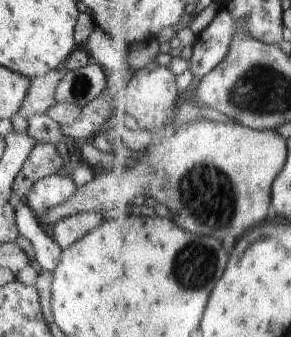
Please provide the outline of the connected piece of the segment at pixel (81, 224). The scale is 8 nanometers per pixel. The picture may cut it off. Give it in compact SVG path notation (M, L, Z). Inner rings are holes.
M79 212L79 214L62 218L59 222L52 224L48 230L55 242L62 249L66 249L90 231L95 230L107 217L95 212Z

